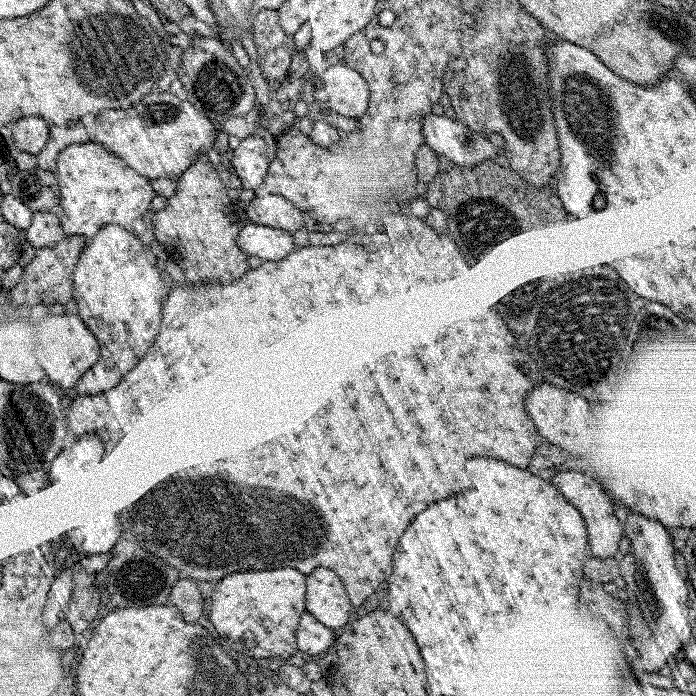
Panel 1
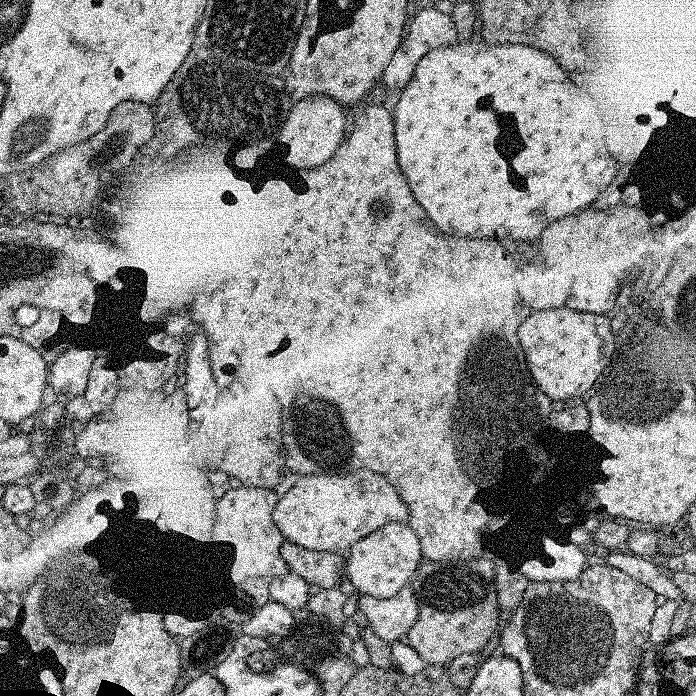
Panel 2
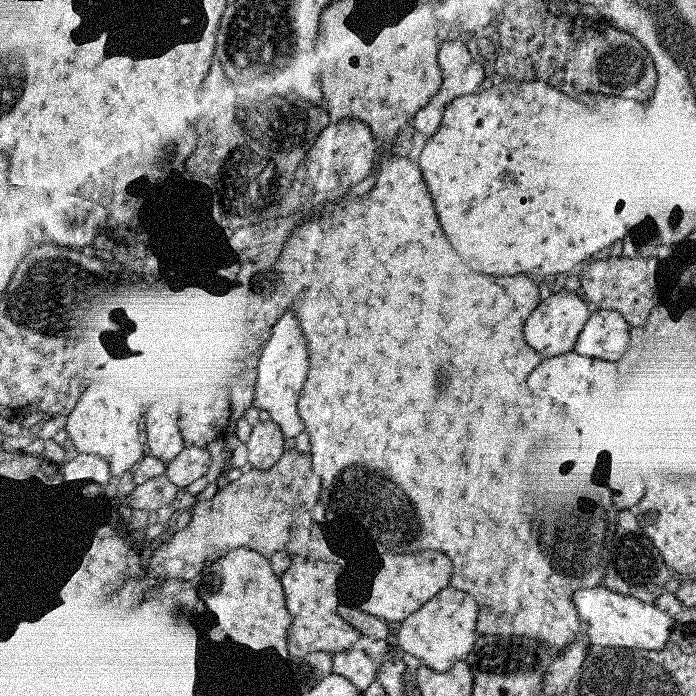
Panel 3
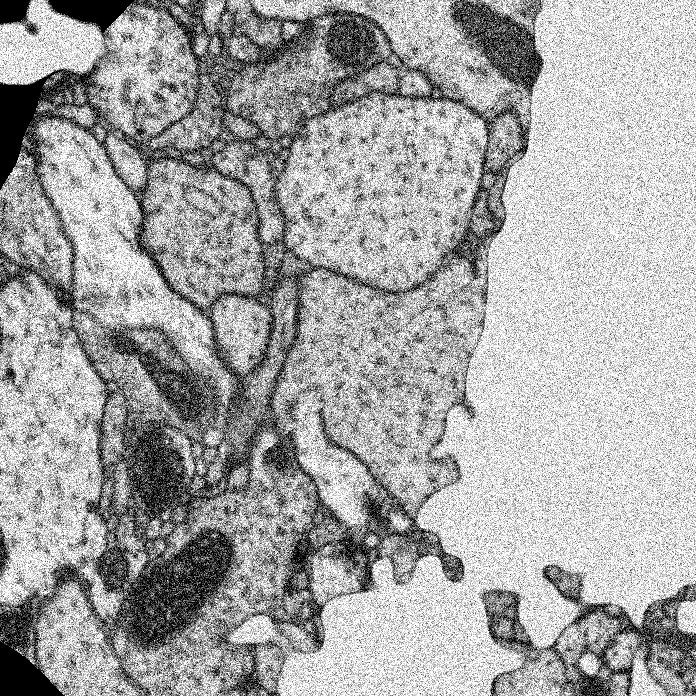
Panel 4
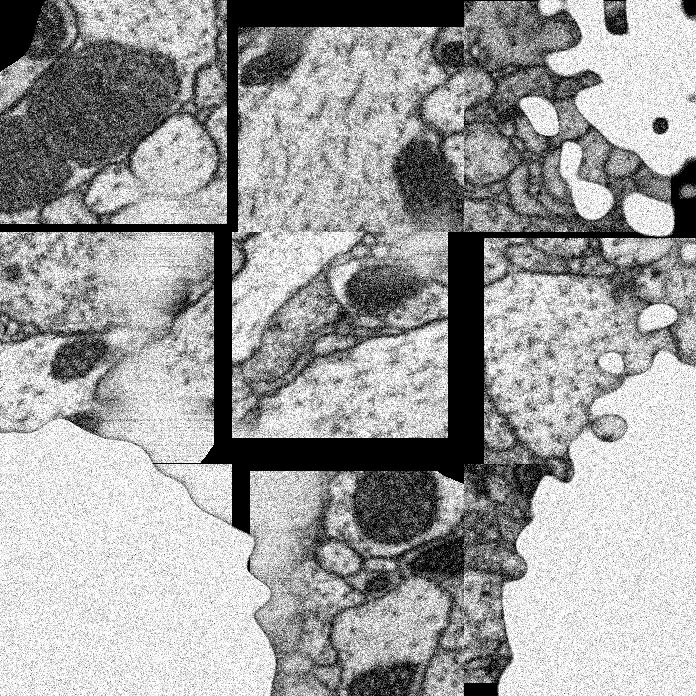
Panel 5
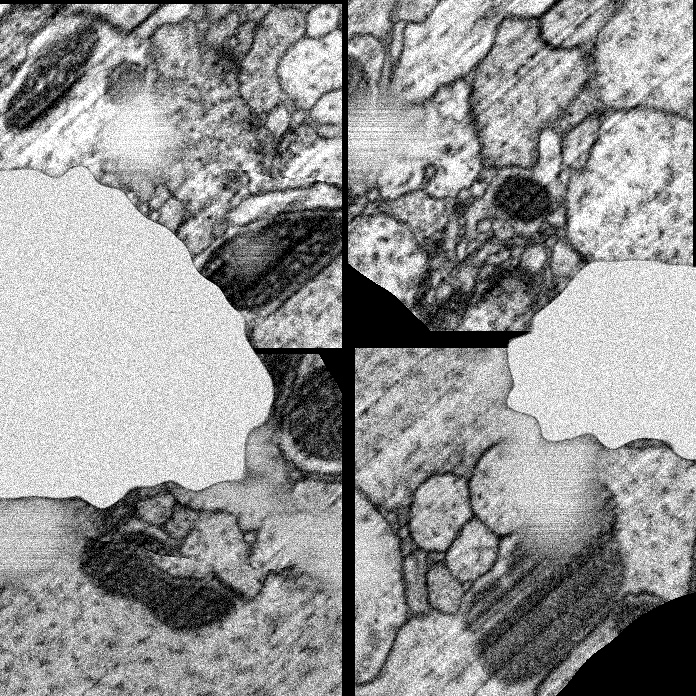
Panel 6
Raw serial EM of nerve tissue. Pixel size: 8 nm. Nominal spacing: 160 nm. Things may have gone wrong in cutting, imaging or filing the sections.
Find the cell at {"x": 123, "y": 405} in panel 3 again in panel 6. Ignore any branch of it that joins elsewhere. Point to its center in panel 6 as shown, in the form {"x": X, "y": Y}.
{"x": 311, "y": 67}

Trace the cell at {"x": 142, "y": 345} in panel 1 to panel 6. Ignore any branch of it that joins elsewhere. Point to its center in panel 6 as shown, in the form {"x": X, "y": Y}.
{"x": 215, "y": 546}

